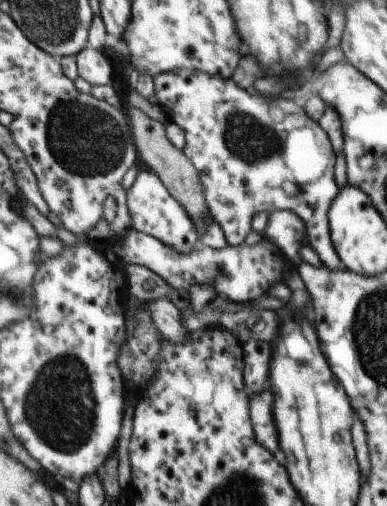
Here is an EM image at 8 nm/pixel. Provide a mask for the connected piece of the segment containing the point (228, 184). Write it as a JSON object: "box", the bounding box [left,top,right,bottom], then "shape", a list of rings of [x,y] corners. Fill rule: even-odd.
{"box":[153,68,345,270],"shape":[[[178,68],[176,72],[156,74],[153,81],[153,100],[166,110],[172,123],[184,130],[186,144],[183,150],[200,171],[212,218],[222,228],[228,244],[238,246],[245,242],[247,234],[252,230],[252,214],[288,208],[304,220],[306,232],[310,236],[308,242],[318,252],[320,260],[330,270],[345,269],[336,254],[328,224],[328,210],[339,191],[335,179],[336,156],[329,136],[319,124],[312,122],[292,100],[276,98],[266,102],[262,96],[254,96],[242,90],[232,78],[216,78],[200,70]]]}

